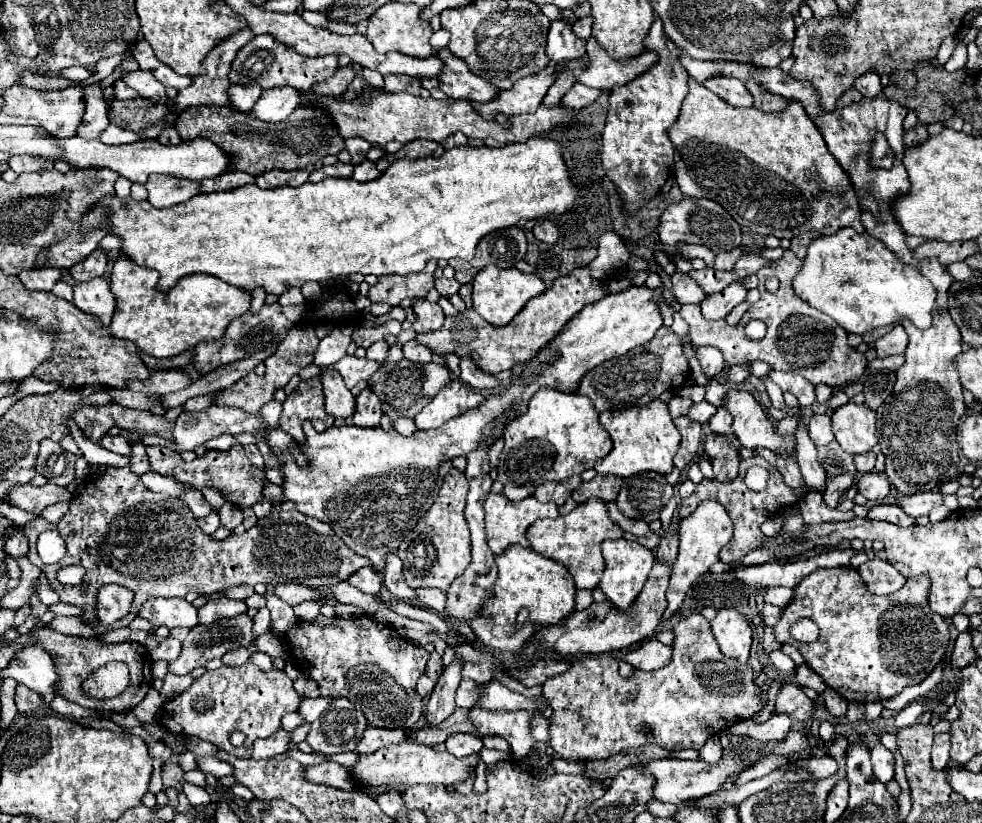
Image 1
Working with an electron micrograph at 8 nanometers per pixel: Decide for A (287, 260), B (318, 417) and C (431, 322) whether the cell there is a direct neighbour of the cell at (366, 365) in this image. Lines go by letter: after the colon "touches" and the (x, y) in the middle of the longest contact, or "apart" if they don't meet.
A: apart
B: apart
C: apart

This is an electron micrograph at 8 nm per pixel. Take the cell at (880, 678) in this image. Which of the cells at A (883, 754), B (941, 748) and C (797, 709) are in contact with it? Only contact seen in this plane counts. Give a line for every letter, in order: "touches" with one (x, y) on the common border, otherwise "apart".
A: apart
B: apart
C: apart

